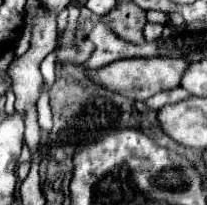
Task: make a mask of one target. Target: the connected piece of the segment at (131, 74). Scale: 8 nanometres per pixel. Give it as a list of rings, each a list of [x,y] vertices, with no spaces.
[[[138,58],[138,60],[116,60],[114,64],[106,64],[96,70],[86,70],[86,76],[90,82],[110,90],[118,92],[132,100],[148,100],[150,96],[172,90],[180,86],[182,72],[186,70],[186,60],[170,60],[170,58]]]

